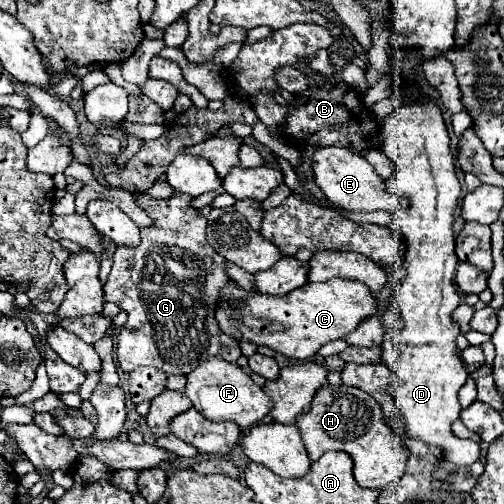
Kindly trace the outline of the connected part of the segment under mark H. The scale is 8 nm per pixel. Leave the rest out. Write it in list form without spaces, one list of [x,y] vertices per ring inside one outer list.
[[[322,384],[312,398],[310,412],[300,416],[296,422],[308,456],[316,462],[328,450],[342,450],[352,456],[353,475],[360,486],[382,490],[390,482],[396,482],[404,476],[408,448],[392,436],[392,428],[386,424],[380,404],[358,386],[346,384]]]

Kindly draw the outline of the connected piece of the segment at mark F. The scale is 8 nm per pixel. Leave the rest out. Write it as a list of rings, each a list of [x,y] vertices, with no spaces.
[[[212,356],[194,368],[186,378],[188,382],[184,394],[208,420],[234,420],[240,428],[246,428],[264,418],[272,408],[272,400],[266,396],[266,392],[254,384],[254,380],[238,364]]]

